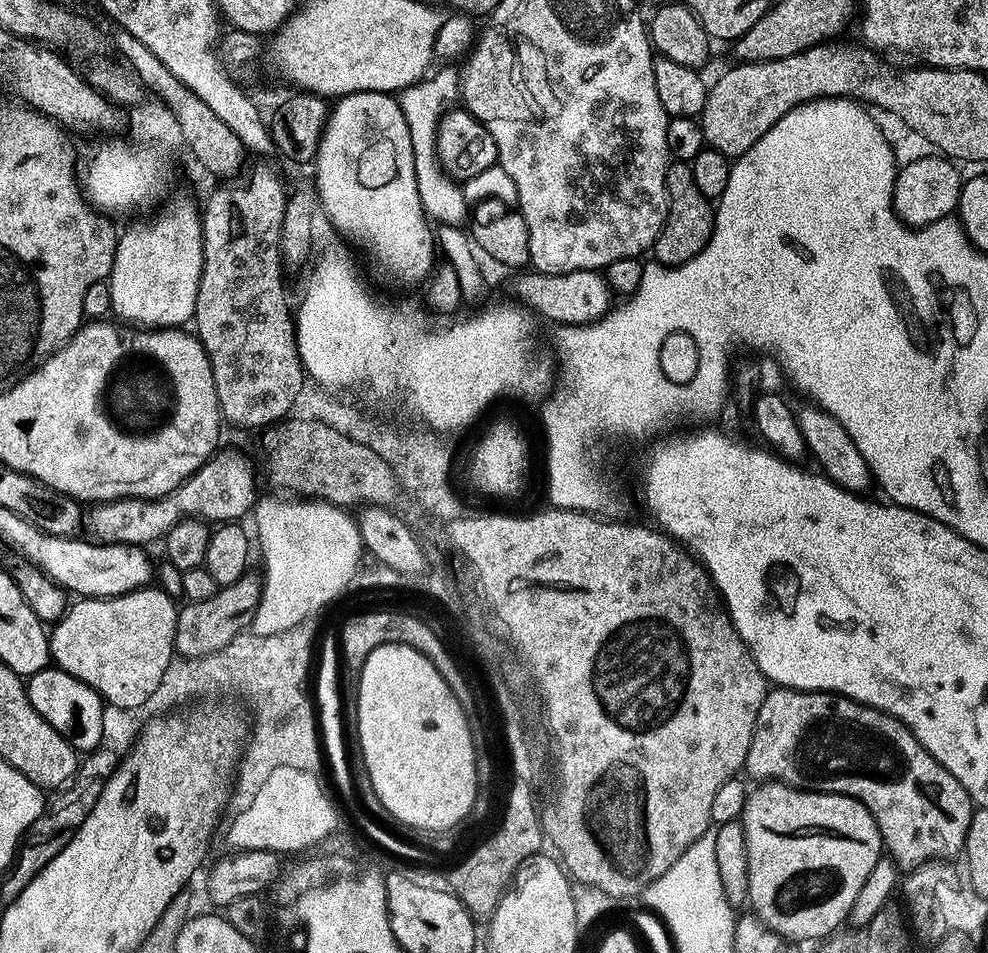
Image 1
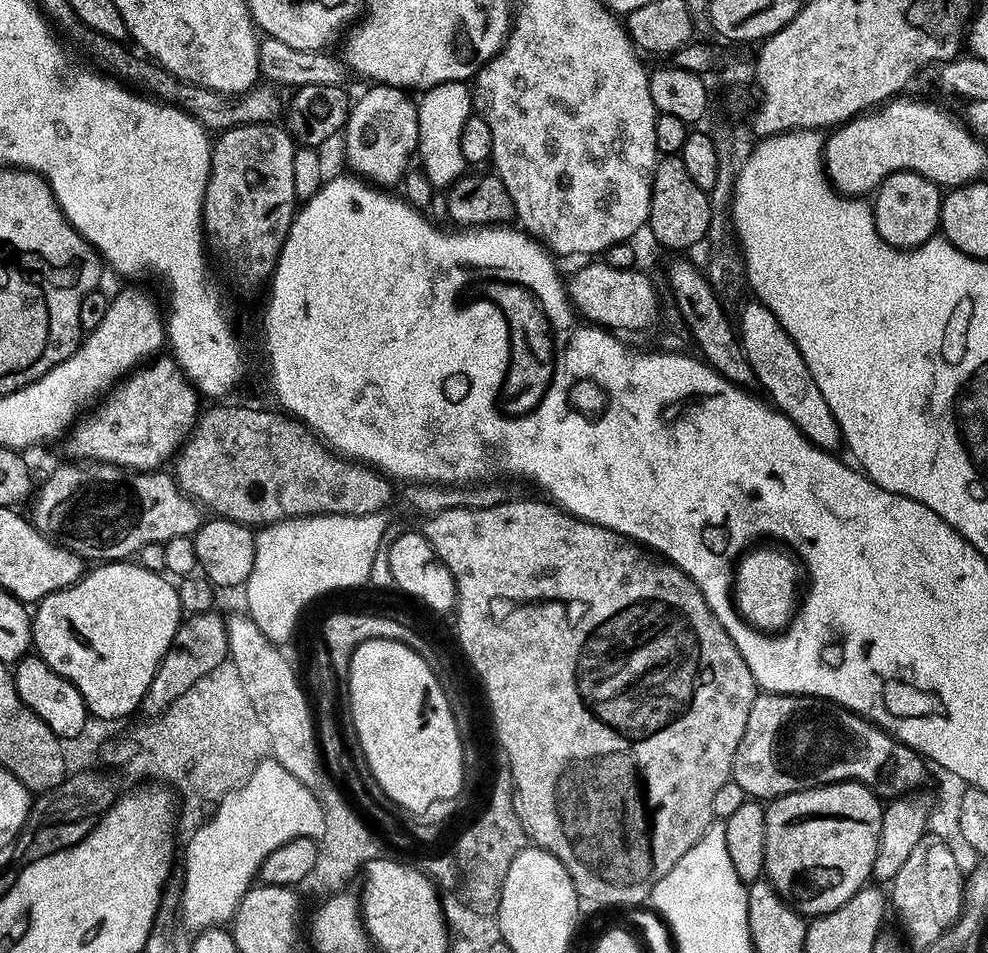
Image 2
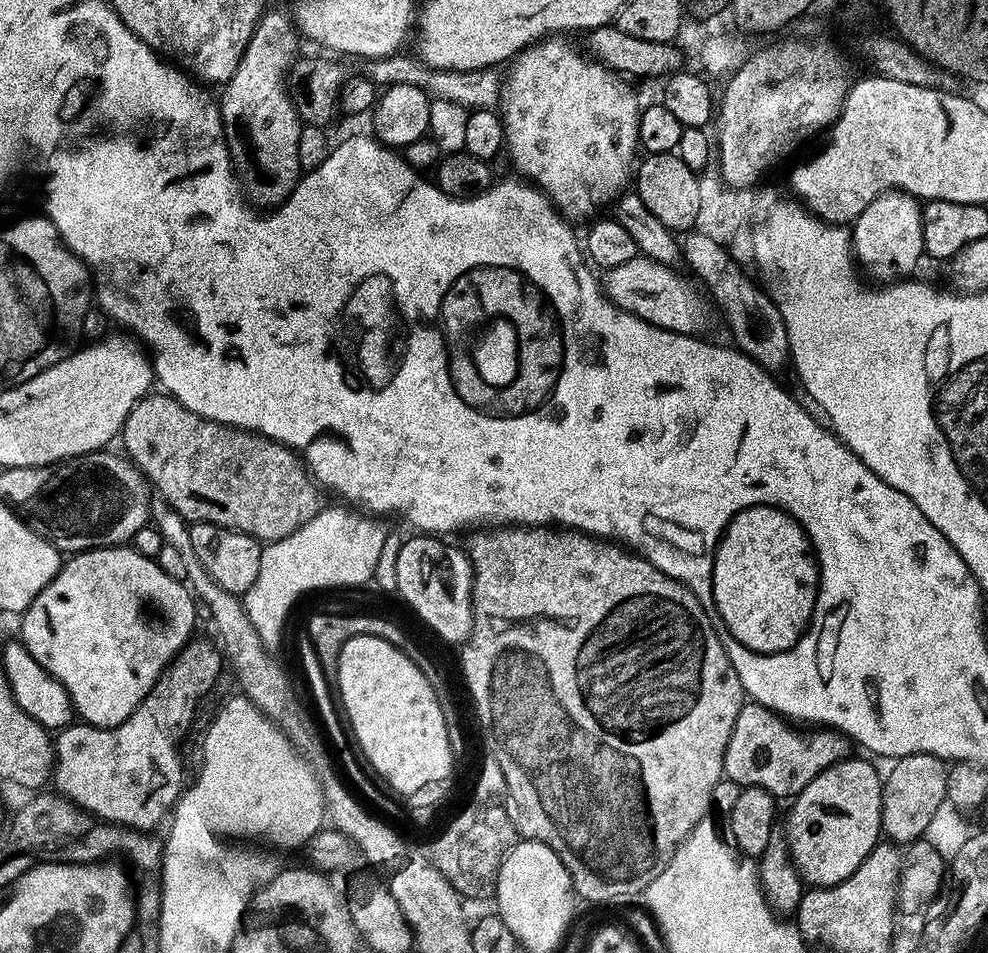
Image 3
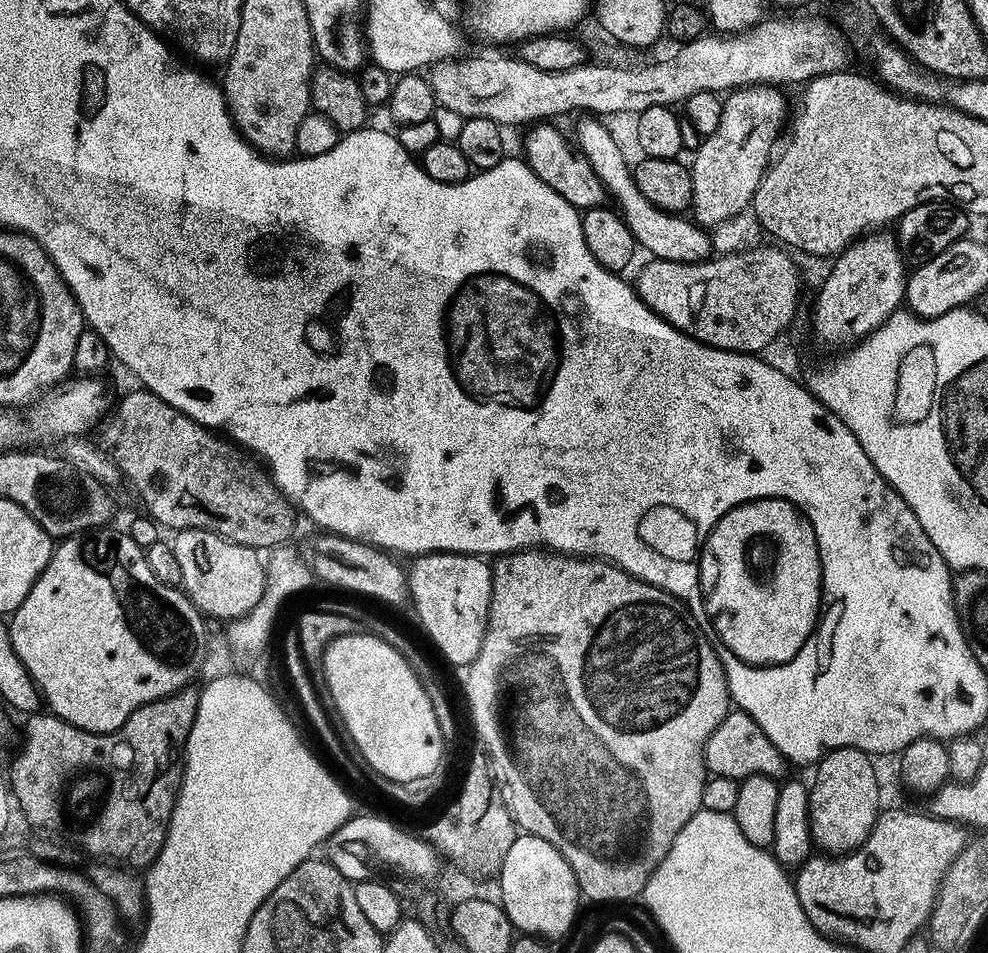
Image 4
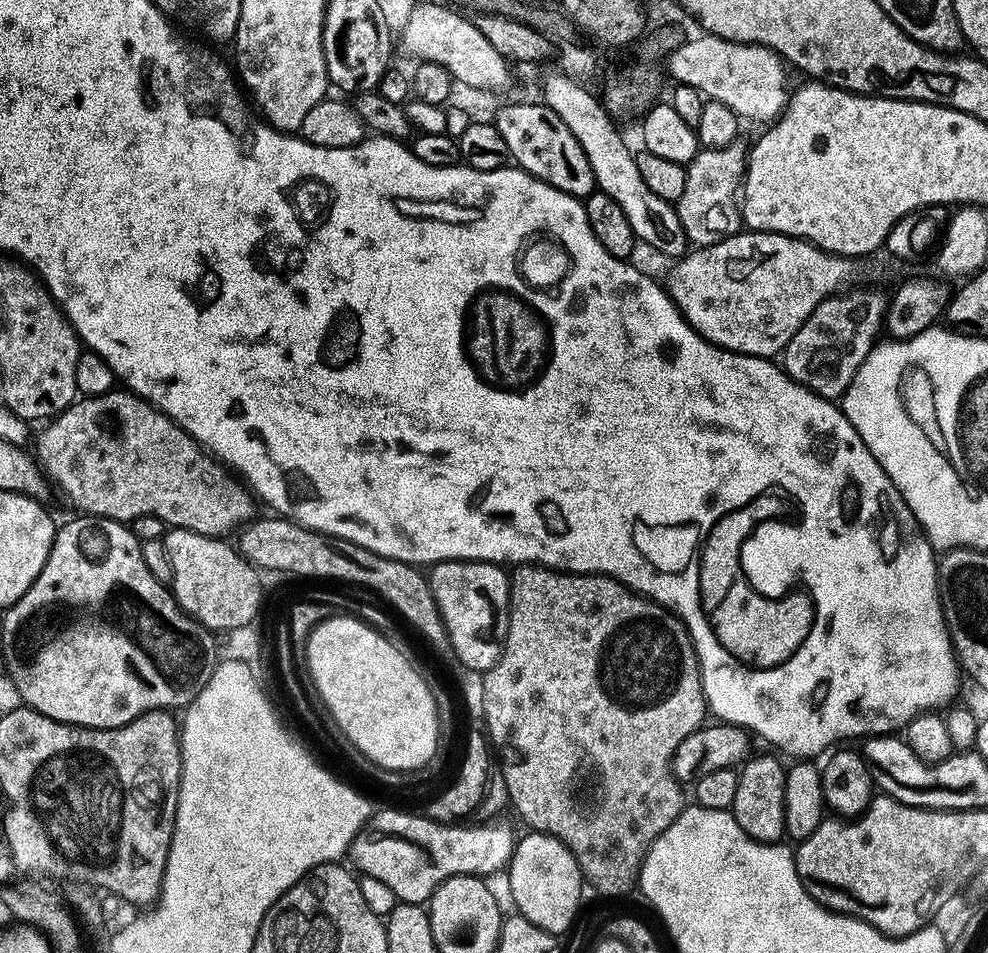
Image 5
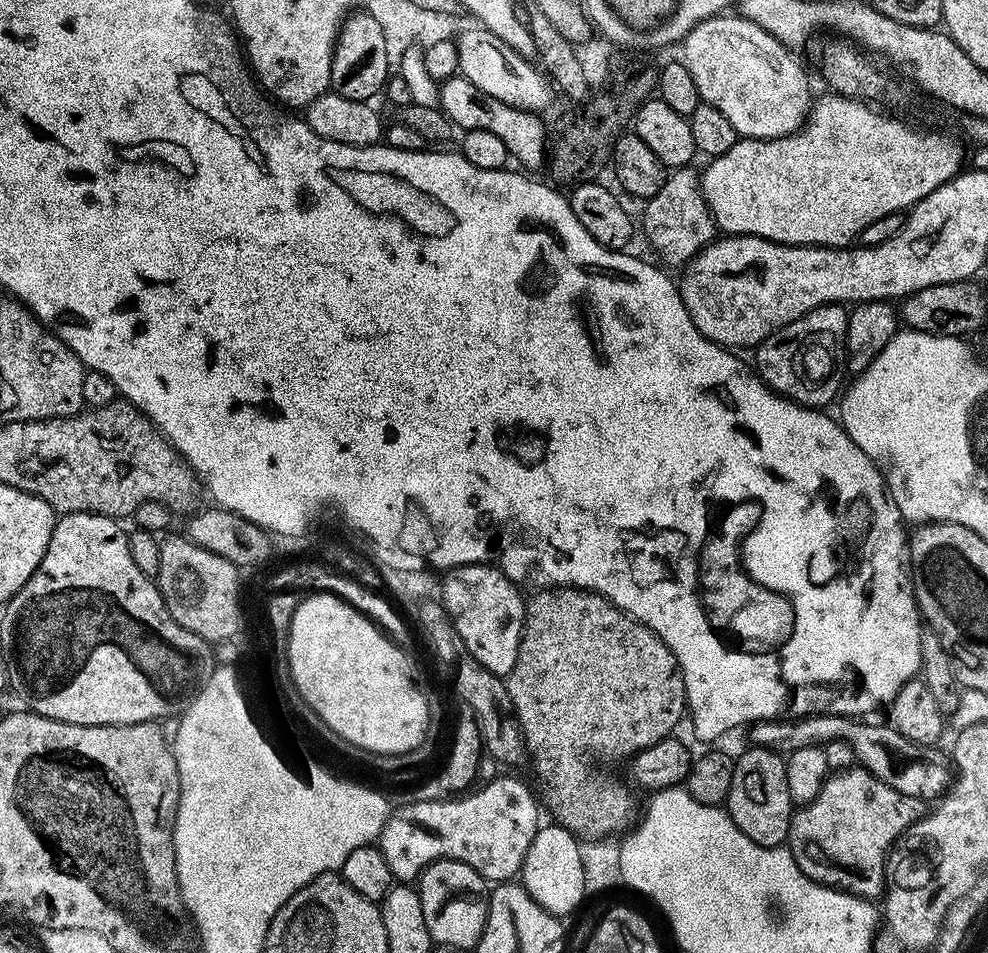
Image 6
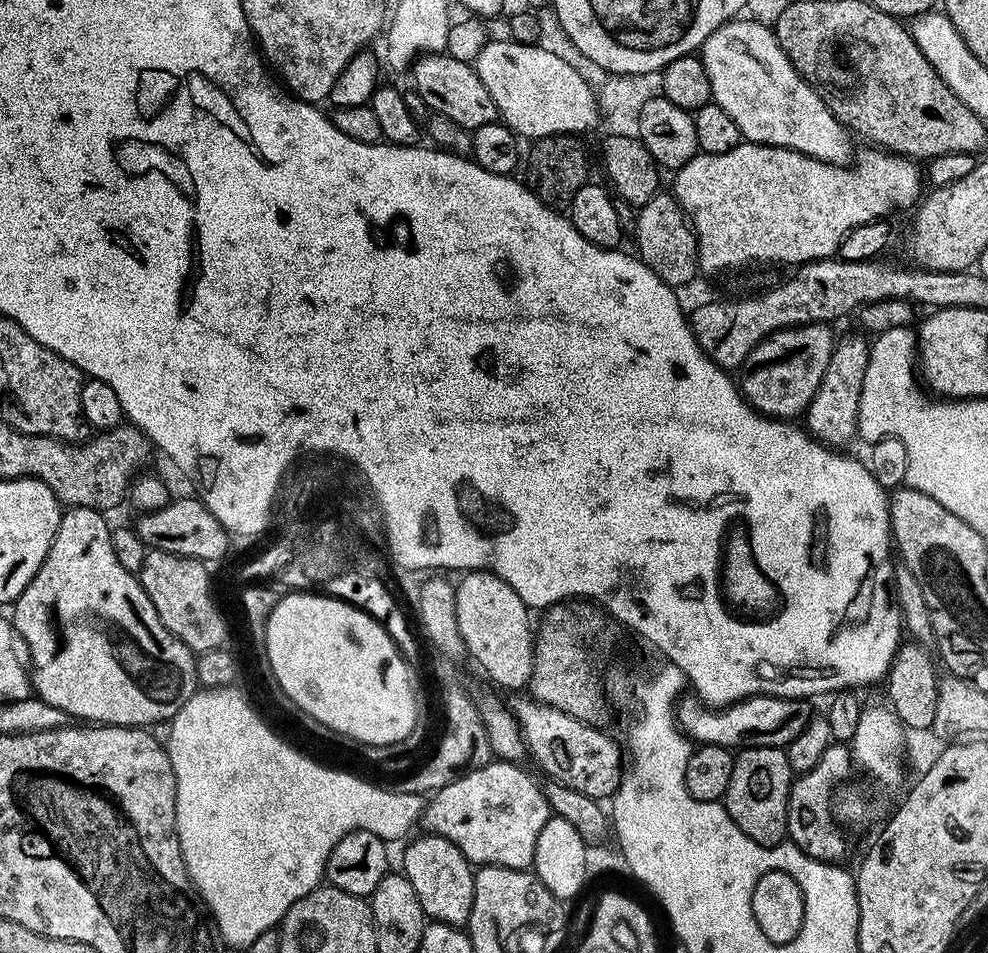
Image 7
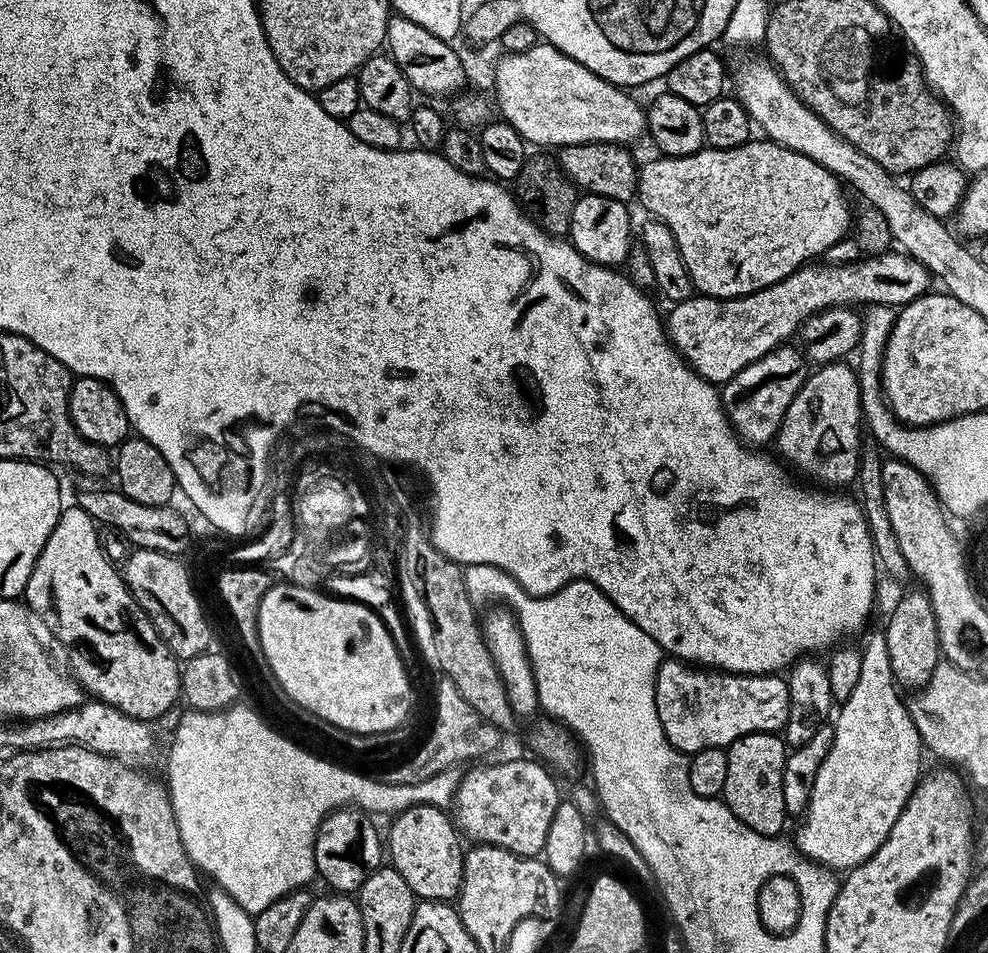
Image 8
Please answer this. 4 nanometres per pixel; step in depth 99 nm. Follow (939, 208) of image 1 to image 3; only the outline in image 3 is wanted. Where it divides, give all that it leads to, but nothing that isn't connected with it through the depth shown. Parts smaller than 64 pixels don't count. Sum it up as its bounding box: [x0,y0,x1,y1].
[850,188,925,282]

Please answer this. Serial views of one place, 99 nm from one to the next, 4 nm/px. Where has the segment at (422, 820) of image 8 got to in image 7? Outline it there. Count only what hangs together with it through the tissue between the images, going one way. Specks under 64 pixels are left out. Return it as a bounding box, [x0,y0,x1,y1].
[403,835,476,926]

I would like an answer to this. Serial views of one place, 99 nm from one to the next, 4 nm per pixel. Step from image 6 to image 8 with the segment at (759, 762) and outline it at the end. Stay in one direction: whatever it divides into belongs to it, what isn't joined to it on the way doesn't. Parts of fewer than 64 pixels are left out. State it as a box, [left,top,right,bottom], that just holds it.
[722,732,790,836]

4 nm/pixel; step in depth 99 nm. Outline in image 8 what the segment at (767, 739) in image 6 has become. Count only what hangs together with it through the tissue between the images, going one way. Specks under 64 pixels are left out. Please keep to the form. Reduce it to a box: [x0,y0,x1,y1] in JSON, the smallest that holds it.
[656,658,790,754]

